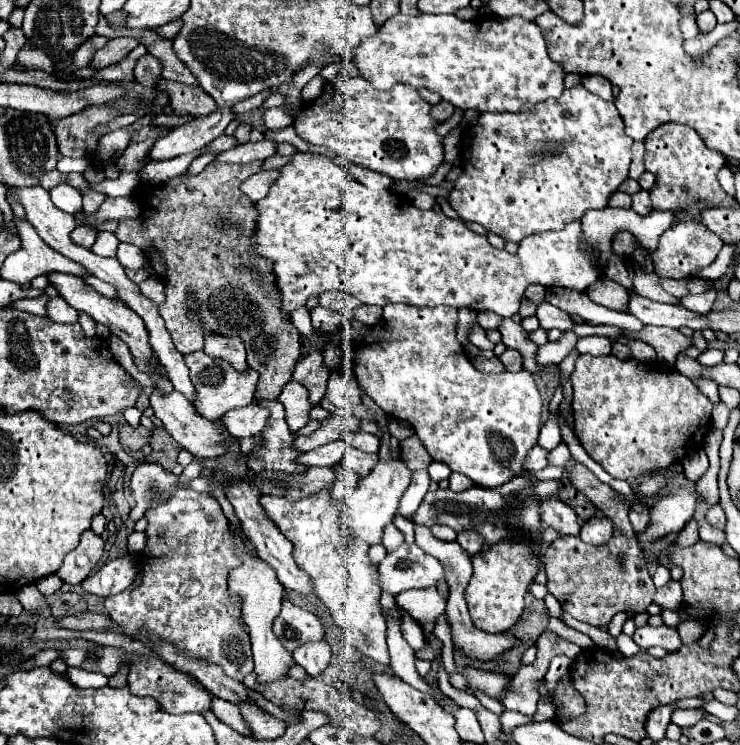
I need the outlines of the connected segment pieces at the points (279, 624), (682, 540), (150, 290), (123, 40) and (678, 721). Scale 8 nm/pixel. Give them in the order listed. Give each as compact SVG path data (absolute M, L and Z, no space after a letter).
M284 599L282 611L274 621L274 633L288 651L294 651L306 641L318 641L324 637L324 627L316 615Z
M692 519L692 521L688 521L688 525L678 533L676 543L682 545L682 547L686 547L686 545L694 545L698 539L700 539L700 537L698 537L698 523Z
M148 277L148 281L142 281L142 283L140 283L140 291L142 291L148 299L152 299L156 305L162 305L162 303L164 303L164 285L162 285L158 279Z
M116 37L116 39L110 39L104 49L96 51L92 63L94 63L96 67L106 67L106 65L112 65L112 63L118 63L118 61L124 59L134 47L136 47L136 39L134 39L134 37Z
M686 709L686 711L674 711L674 725L678 727L692 727L698 721L704 719L704 709Z

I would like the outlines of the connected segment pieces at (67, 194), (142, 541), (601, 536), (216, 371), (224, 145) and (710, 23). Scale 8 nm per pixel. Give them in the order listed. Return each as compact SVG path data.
M58 185L50 191L50 197L52 197L52 203L66 211L66 213L80 213L82 211L82 193L70 185Z
M132 532L128 536L128 552L130 554L139 554L143 551L147 543L145 532Z
M590 517L582 525L580 539L588 545L604 545L612 539L612 531L614 523L608 517Z
M204 351L184 355L184 361L190 369L190 379L196 387L194 405L202 417L216 419L234 407L244 407L244 405L250 405L254 401L254 389L256 389L258 377L260 377L256 369L248 367L244 373L240 373L240 371L232 369L232 365L228 365L216 357L208 357Z
M222 135L214 143L210 143L204 153L222 153L222 151L228 151L232 147L236 147L236 139L234 137L228 137L228 135Z
M702 11L702 13L698 13L696 21L698 21L698 29L700 29L702 33L708 33L708 31L712 31L712 29L716 27L716 17L714 17L712 11Z

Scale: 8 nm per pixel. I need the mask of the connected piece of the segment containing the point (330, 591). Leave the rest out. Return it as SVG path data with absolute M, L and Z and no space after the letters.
M322 489L302 499L260 495L260 505L280 533L292 541L296 563L312 577L316 597L330 609L348 641L376 663L388 667L390 657L386 649L386 621L380 607L378 567L368 557L368 543L352 543L354 549L346 549L344 533L340 533L340 505L344 505L344 499L334 501L332 489Z

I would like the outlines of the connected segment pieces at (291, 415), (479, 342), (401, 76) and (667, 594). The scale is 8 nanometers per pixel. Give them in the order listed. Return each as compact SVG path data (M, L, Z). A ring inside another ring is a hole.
M290 381L284 385L282 393L278 395L278 401L286 409L286 423L292 425L292 431L296 433L300 427L306 425L308 421L308 411L310 411L310 401L308 401L308 391L296 381Z
M474 327L472 329L472 333L470 333L470 343L472 345L476 345L478 349L486 349L486 351L490 351L490 349L494 349L496 345L486 337L486 333L484 333L484 329L482 327Z
M394 15L390 17L376 35L368 37L358 49L354 49L352 59L360 71L376 89L390 89L396 83L406 83L416 89L428 87L442 95L460 109L478 111L522 111L548 97L560 97L564 91L564 71L556 65L546 51L546 43L540 27L534 21L524 21L522 17L492 17L486 21L460 21L456 15Z
M668 581L654 593L654 603L662 609L676 609L676 601L682 601L682 589L678 581Z

